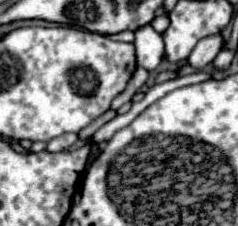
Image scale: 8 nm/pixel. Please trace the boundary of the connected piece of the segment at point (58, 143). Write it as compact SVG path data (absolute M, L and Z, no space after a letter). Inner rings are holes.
M63 134L47 142L47 152L63 152L77 142L77 134Z

